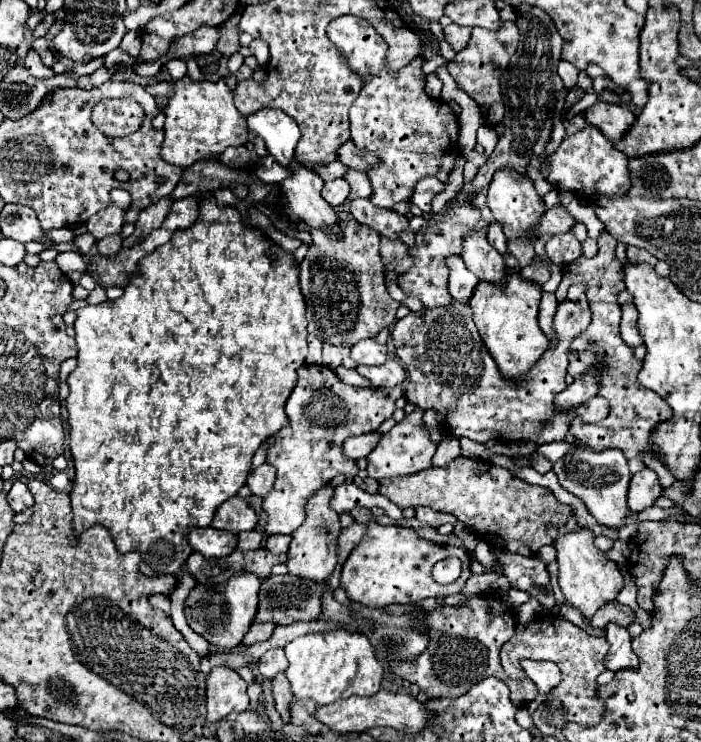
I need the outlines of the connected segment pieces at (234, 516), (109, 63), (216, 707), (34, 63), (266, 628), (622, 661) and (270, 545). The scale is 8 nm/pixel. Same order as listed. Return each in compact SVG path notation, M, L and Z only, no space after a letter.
M230 497L228 501L224 501L212 519L214 529L222 529L230 533L250 531L256 527L256 523L258 523L258 515L240 497Z
M114 49L110 53L106 53L104 57L104 67L110 69L112 73L126 73L126 71L134 71L134 67L142 65L142 57L130 57L124 49Z
M214 667L206 679L208 721L216 723L232 711L248 709L248 683L230 667Z
M34 49L28 51L28 57L26 57L24 65L26 65L28 73L34 75L34 77L54 77L54 75L56 75L52 67L46 67L46 65L40 61L40 57L38 57L38 53L36 53Z
M252 623L248 633L242 639L242 645L252 645L252 643L258 643L258 641L270 639L274 627L276 627L274 623Z
M608 623L606 625L606 639L610 643L610 651L604 659L606 669L612 671L620 671L626 667L638 667L638 655L632 651L632 643L630 643L630 633L626 627L616 625L616 623Z
M268 535L264 547L266 547L268 551L272 551L272 553L286 553L290 541L292 541L290 535Z

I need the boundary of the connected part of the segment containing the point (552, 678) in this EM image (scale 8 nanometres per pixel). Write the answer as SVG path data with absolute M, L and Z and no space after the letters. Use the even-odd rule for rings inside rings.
M520 659L522 669L526 671L526 675L536 683L538 687L538 697L536 701L542 703L548 693L562 681L562 673L558 669L556 663L552 661L534 661L534 659Z

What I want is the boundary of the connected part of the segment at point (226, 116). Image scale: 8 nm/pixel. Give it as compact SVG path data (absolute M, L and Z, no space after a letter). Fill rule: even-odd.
M184 77L178 81L160 81L152 87L146 87L146 91L166 101L162 109L162 113L166 115L162 157L168 163L188 167L198 159L220 155L226 147L238 147L248 141L246 119L234 107L232 91L228 89L224 79L194 81L190 77Z

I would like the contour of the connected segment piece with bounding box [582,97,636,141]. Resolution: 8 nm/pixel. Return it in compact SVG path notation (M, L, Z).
M600 97L596 101L596 105L592 109L586 109L582 115L588 123L596 125L610 141L620 139L636 119L634 113L628 111L626 107L606 105L606 101L602 101Z

